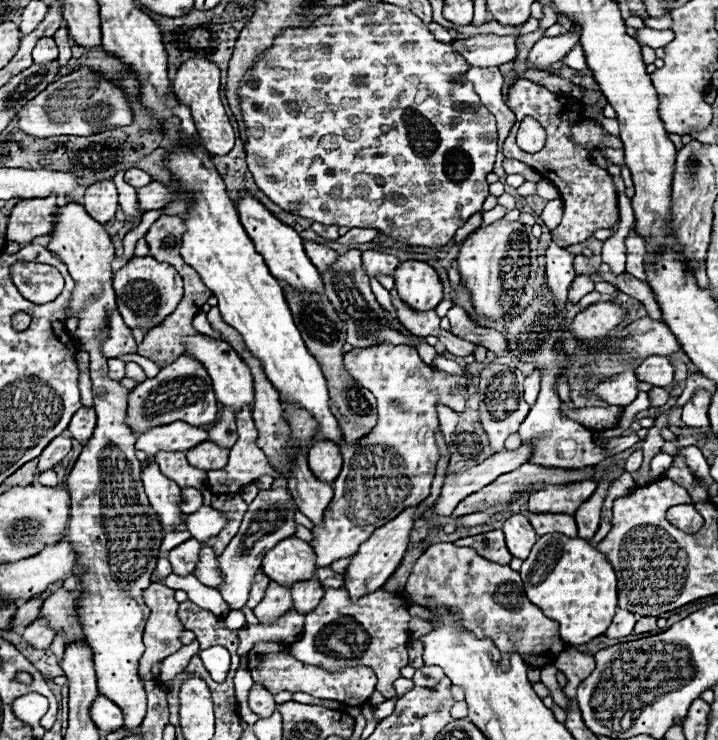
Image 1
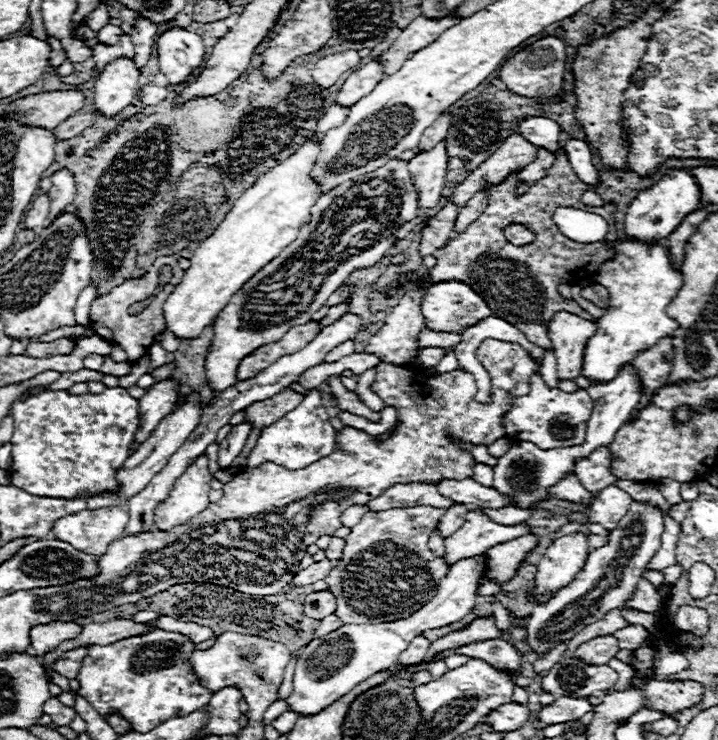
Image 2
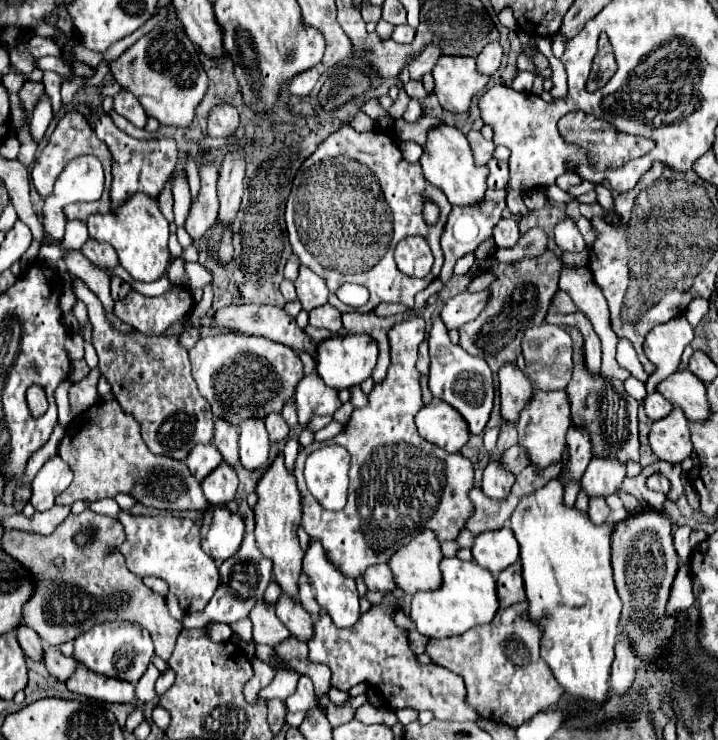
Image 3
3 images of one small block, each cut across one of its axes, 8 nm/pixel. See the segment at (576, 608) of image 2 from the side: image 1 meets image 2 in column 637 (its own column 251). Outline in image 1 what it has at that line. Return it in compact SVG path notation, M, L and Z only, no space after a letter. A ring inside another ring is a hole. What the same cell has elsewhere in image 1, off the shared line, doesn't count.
M286 488L260 490L258 496L248 504L248 512L244 514L240 532L230 540L228 548L218 556L218 570L220 574L224 574L224 582L218 586L218 590L232 610L240 610L242 606L246 606L252 580L262 564L262 556L272 546L276 546L276 542L296 532L296 522L292 518L294 510L296 510L296 504L292 502L292 496L288 494Z

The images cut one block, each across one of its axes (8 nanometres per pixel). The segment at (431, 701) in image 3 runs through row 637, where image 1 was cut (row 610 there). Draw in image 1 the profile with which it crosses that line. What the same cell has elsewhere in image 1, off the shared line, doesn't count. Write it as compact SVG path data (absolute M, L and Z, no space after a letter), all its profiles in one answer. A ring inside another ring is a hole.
M344 588L328 590L320 600L320 606L306 614L304 628L294 644L290 644L290 654L310 666L324 668L328 672L340 672L352 666L368 666L378 676L376 690L392 698L396 696L394 680L400 678L400 670L408 666L408 622L411 616L406 606L396 602L396 594L376 590L360 598L360 602L350 602Z

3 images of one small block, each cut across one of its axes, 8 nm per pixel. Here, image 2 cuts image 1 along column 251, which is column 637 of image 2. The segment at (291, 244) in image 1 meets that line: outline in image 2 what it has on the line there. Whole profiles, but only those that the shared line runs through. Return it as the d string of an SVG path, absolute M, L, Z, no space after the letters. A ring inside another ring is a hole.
M670 168L650 188L644 188L630 204L630 210L626 212L624 218L626 236L634 236L638 240L666 238L670 232L674 232L674 228L682 222L682 218L694 212L698 206L700 206L700 186L692 176L692 172Z

